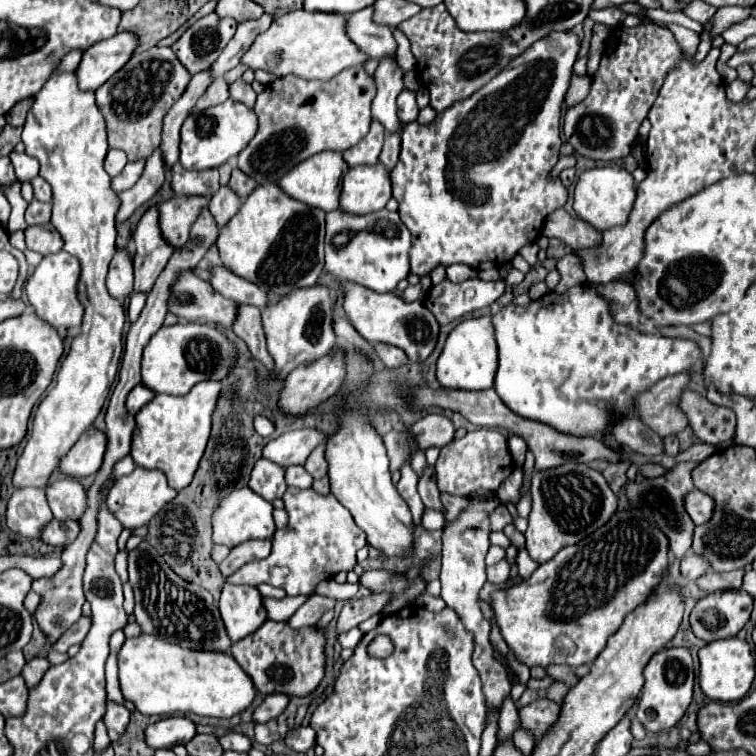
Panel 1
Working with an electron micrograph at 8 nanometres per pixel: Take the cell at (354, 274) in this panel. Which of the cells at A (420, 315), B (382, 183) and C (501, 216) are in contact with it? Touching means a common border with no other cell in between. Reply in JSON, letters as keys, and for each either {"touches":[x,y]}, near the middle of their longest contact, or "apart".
{"A":{"touches":[376,291]},"B":{"touches":[360,214]},"C":{"touches":[410,239]}}

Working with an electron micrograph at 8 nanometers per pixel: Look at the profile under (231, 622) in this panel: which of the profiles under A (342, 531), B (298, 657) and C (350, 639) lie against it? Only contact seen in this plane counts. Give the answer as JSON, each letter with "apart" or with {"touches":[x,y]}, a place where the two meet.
{"A":{"touches":[241,584]},"B":{"touches":[252,633]},"C":"apart"}

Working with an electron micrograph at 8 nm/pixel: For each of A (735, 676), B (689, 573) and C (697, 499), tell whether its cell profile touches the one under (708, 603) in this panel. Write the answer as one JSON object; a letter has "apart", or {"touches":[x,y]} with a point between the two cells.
{"A":{"touches":[721,638]},"B":"apart","C":"apart"}

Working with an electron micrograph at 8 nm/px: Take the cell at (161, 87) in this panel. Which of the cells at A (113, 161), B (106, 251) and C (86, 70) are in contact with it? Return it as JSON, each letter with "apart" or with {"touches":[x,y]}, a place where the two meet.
{"A":{"touches":[122,150]},"B":{"touches":[103,117]},"C":{"touches":[115,72]}}

